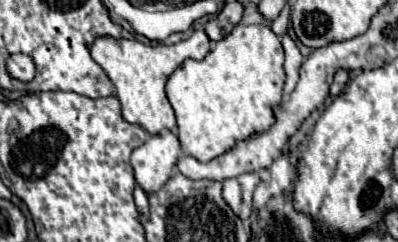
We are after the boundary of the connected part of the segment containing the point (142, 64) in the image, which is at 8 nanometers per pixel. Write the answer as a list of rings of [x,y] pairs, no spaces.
[[[196,29],[192,37],[178,41],[174,45],[146,45],[138,39],[114,39],[96,37],[90,45],[92,59],[106,71],[116,87],[116,97],[122,103],[122,115],[128,123],[144,127],[148,133],[160,133],[162,129],[176,131],[174,109],[164,93],[164,85],[174,69],[178,69],[186,59],[204,59],[210,51],[210,39],[204,29]]]

